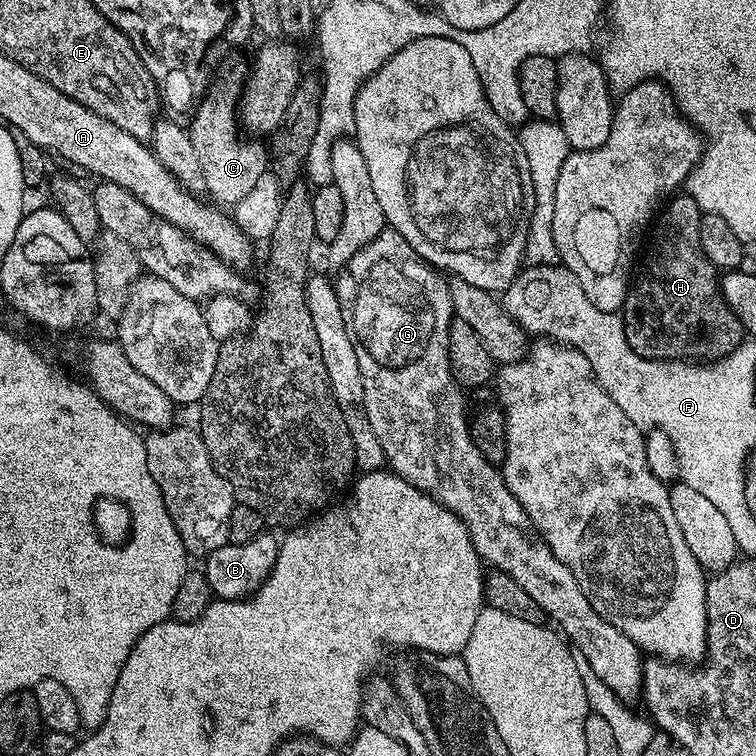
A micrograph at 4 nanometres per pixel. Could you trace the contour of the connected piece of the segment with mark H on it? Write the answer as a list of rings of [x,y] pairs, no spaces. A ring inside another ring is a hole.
[[[673,195],[655,217],[656,233],[652,236],[652,249],[648,252],[644,273],[631,281],[622,309],[624,329],[630,346],[647,360],[704,362],[709,358],[719,358],[733,352],[746,339],[742,322],[734,314],[734,310],[730,310],[720,292],[718,270],[708,261],[706,254],[702,254],[701,215],[698,202],[693,196]]]

